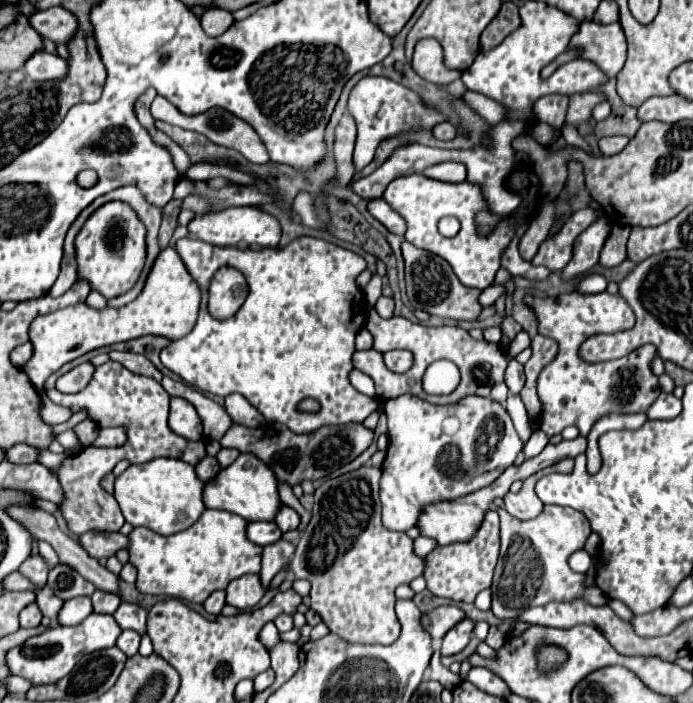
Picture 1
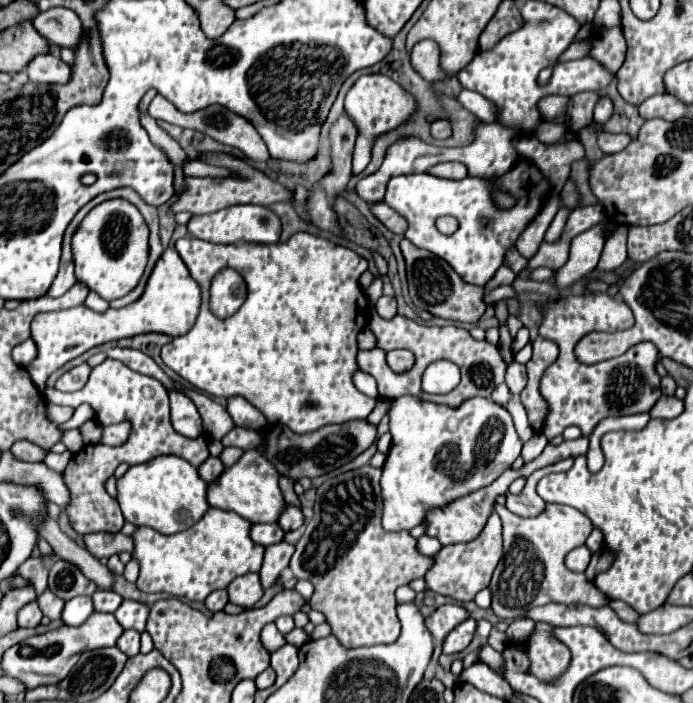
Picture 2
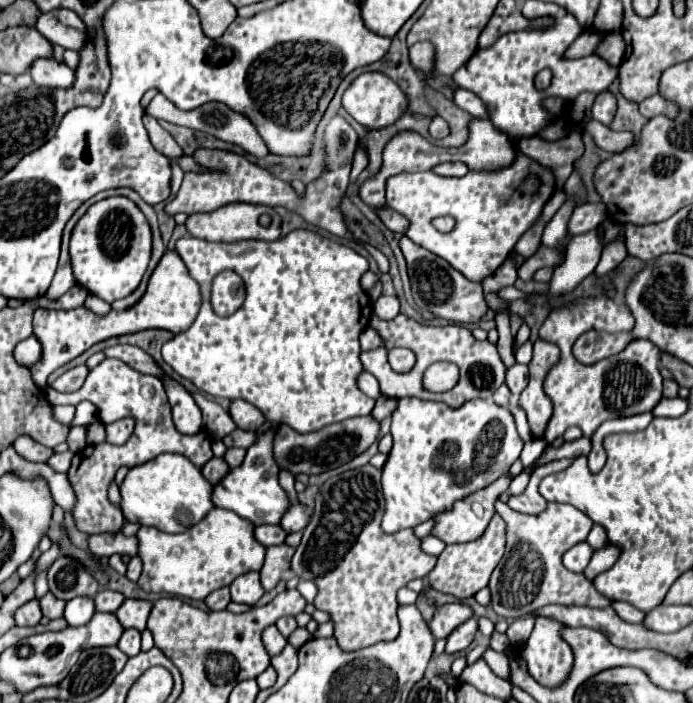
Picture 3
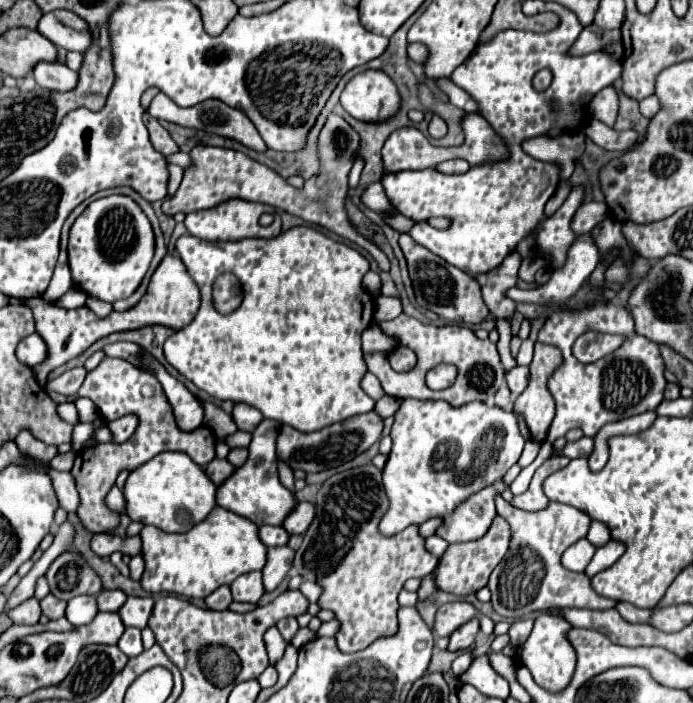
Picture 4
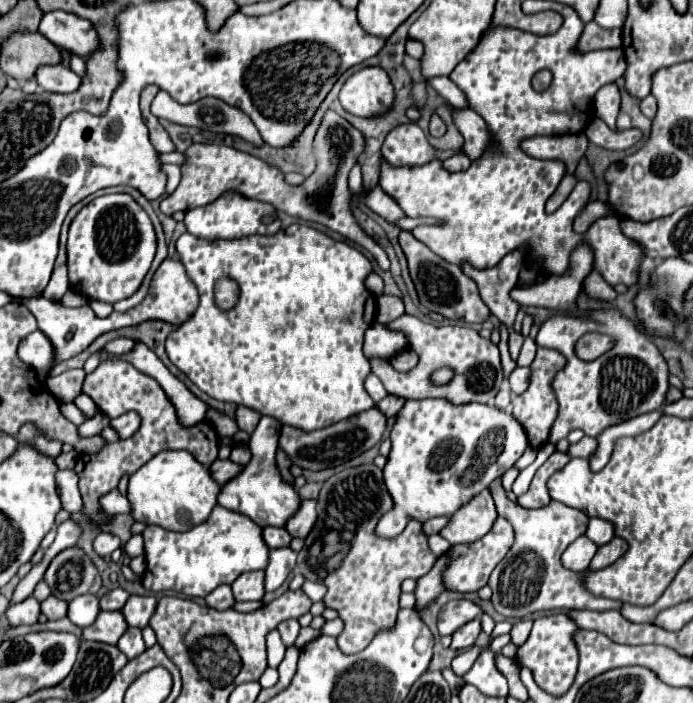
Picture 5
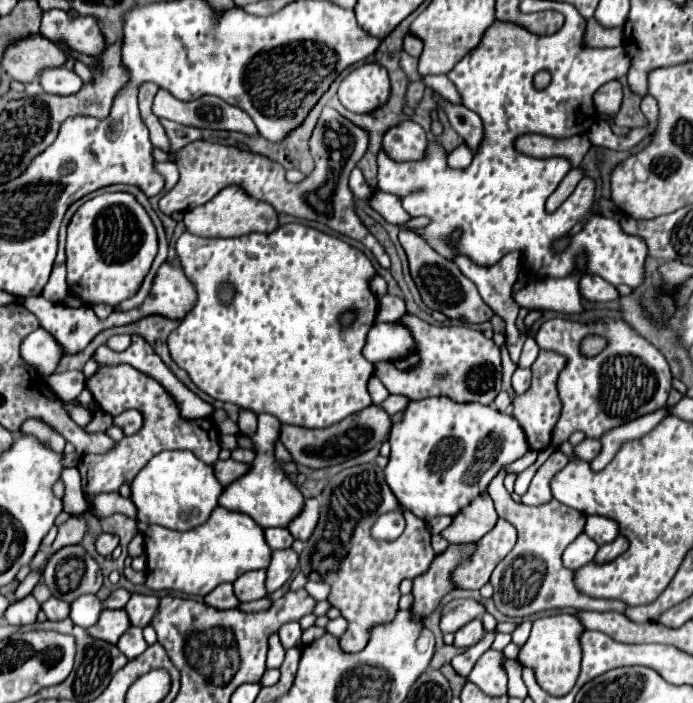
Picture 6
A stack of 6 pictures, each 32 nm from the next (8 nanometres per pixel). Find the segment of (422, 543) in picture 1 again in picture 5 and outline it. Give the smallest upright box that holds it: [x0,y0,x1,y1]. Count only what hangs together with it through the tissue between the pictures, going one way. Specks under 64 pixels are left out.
[428,534,450,556]

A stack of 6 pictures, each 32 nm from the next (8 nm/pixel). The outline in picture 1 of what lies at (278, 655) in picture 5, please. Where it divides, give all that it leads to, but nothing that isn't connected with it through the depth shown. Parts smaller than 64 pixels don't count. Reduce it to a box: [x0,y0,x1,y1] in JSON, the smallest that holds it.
[260,622,280,648]

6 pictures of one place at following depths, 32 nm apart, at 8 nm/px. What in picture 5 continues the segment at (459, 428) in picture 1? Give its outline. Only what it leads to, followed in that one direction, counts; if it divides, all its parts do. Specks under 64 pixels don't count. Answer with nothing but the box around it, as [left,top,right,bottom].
[376,398,528,538]

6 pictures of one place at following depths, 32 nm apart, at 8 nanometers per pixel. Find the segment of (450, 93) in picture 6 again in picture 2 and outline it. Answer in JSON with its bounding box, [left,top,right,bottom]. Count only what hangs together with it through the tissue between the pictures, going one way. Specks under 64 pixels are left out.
[458,90,498,122]

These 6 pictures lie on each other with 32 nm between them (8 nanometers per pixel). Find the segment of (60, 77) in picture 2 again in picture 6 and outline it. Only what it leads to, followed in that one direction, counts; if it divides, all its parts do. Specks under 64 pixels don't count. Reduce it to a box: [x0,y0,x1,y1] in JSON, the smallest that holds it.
[38,66,82,94]

